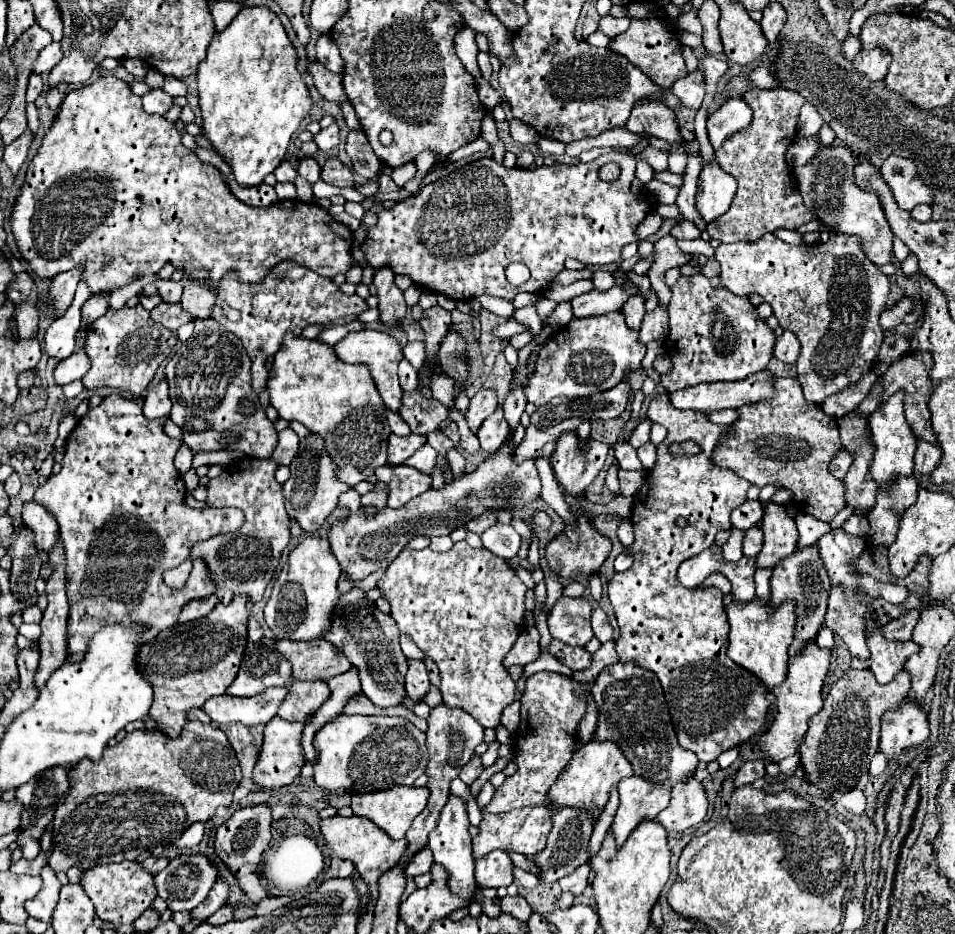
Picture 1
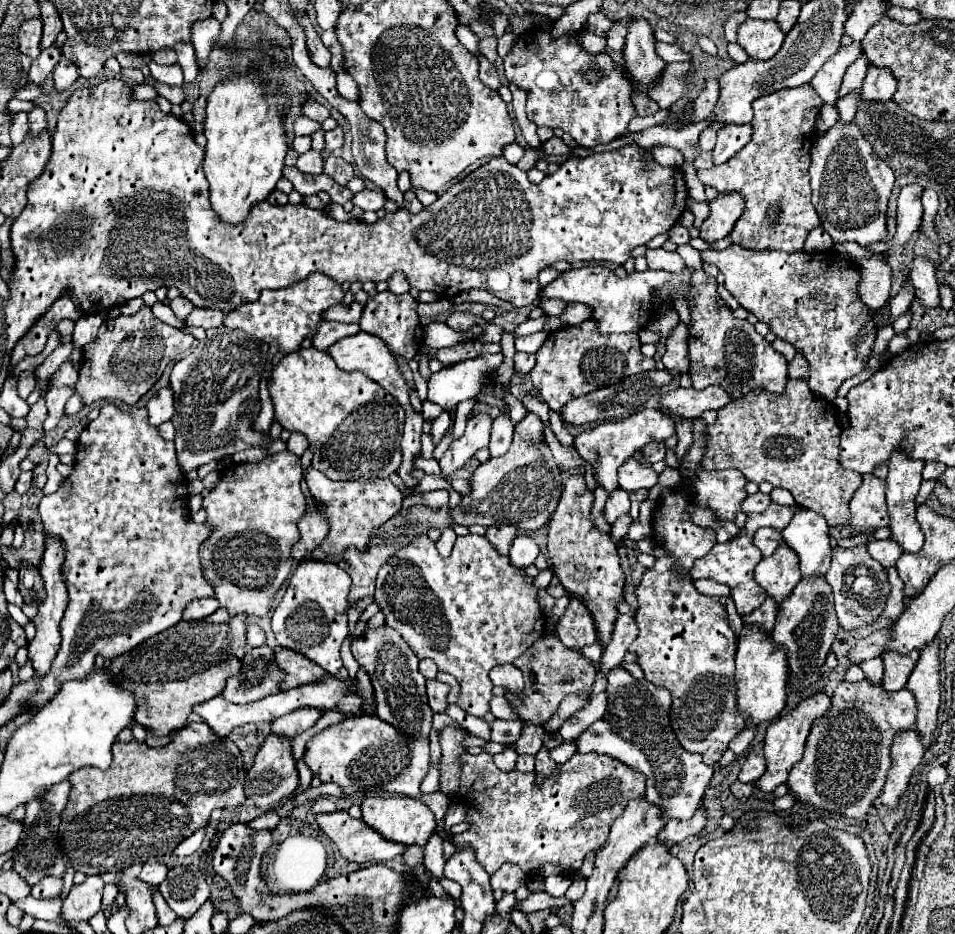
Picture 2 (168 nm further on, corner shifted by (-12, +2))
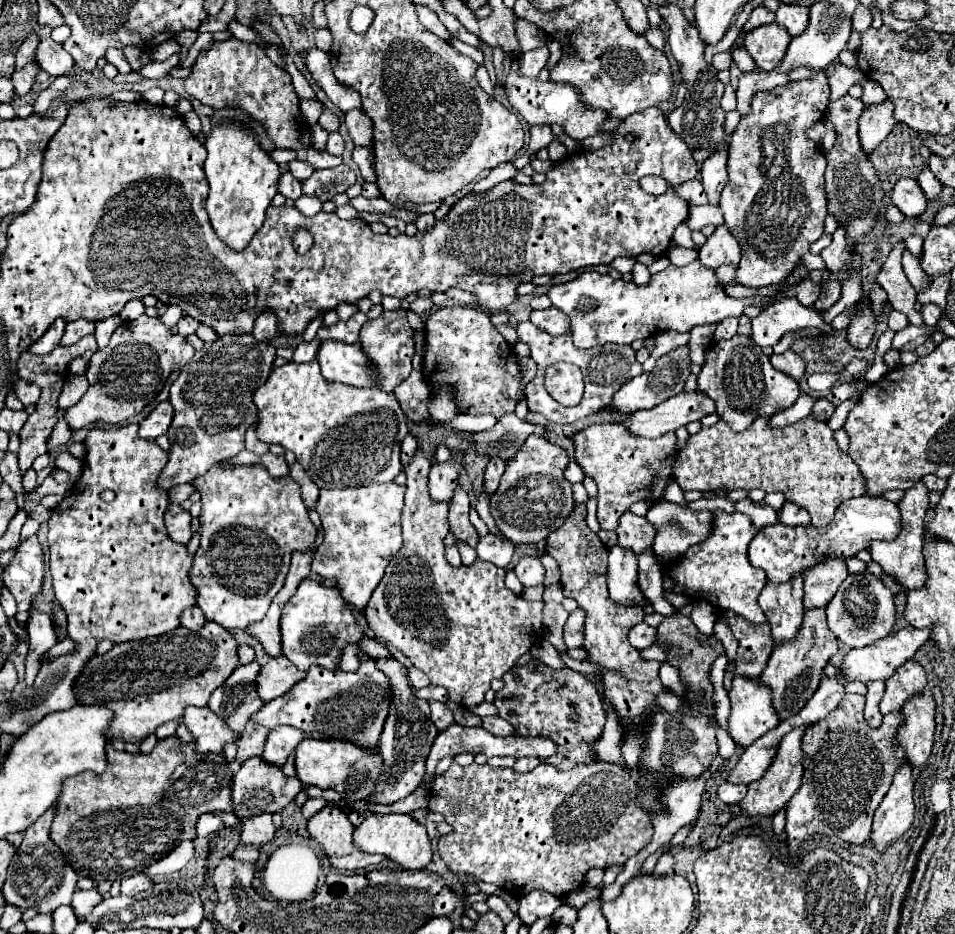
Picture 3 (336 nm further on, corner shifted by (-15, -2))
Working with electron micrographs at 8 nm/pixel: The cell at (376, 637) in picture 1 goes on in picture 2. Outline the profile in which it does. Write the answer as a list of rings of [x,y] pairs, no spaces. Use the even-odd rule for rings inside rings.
[[[385,623],[375,629],[365,627],[365,633],[351,641],[351,651],[359,667],[371,677],[377,697],[377,715],[407,735],[429,735],[433,711],[427,705],[425,677],[419,673],[419,659],[397,629],[389,629]]]

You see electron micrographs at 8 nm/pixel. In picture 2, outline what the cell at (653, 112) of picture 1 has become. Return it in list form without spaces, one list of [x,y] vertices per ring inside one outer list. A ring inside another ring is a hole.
[[[631,19],[629,33],[625,39],[625,63],[633,77],[633,105],[637,115],[647,117],[659,111],[657,101],[649,101],[649,89],[657,85],[657,77],[661,77],[661,69],[665,69],[665,61],[655,53],[655,37],[645,19]]]

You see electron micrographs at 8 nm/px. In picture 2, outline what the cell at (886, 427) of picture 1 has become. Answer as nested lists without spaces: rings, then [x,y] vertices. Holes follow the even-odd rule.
[[[903,449],[893,451],[887,461],[887,467],[889,467],[887,505],[889,505],[889,515],[891,515],[891,539],[895,539],[905,551],[911,551],[911,553],[921,549],[921,545],[923,545],[923,533],[915,519],[915,495],[923,481],[923,477],[921,477],[923,465],[925,465],[923,459],[911,459],[907,455],[907,451],[903,451]]]

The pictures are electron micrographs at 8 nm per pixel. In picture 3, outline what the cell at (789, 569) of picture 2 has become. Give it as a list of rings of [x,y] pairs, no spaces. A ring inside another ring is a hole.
[[[794,577],[788,583],[768,583],[760,593],[760,607],[772,627],[774,645],[782,645],[796,637],[802,625],[802,577]]]

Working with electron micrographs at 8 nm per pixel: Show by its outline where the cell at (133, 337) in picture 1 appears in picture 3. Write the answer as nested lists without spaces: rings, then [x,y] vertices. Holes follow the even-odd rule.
[[[142,315],[134,321],[126,321],[122,323],[110,337],[110,343],[106,349],[102,351],[96,351],[90,359],[90,365],[88,365],[88,371],[86,371],[86,377],[90,381],[90,387],[88,391],[82,395],[82,399],[68,407],[66,409],[66,423],[72,431],[78,431],[78,429],[84,429],[86,425],[90,423],[108,423],[108,425],[122,425],[126,419],[138,415],[146,405],[150,405],[156,395],[164,389],[168,377],[172,373],[178,373],[182,371],[190,359],[194,357],[194,347],[182,337],[182,335],[174,335],[168,327],[164,327],[164,323],[158,319],[158,317],[148,317],[148,315]]]

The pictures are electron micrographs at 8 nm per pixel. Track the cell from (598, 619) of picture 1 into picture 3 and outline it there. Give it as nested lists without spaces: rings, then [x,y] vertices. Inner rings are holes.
[[[638,623],[638,625],[628,633],[628,639],[630,639],[630,643],[632,643],[636,649],[652,647],[654,641],[656,641],[656,629],[650,627],[648,623]]]

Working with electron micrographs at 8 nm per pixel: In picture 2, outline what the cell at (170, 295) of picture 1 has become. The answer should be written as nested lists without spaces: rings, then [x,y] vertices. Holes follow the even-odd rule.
[[[175,297],[171,303],[169,303],[169,307],[173,309],[173,313],[179,317],[179,319],[187,319],[187,315],[191,313],[191,309],[193,309],[193,303],[191,301],[185,301],[185,297]]]

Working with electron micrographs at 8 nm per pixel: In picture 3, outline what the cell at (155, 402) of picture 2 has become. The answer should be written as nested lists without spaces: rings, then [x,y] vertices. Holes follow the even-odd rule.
[[[164,401],[160,403],[142,423],[140,423],[140,431],[138,435],[142,439],[156,439],[160,435],[166,435],[170,423],[172,423],[172,417],[174,417],[174,409],[170,405],[170,401]]]

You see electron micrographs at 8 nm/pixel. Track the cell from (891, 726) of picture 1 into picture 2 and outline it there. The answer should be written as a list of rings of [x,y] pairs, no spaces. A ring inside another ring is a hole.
[[[905,729],[905,733],[897,733],[891,747],[891,769],[887,773],[887,781],[879,801],[885,807],[895,807],[901,793],[905,791],[913,769],[921,763],[925,755],[925,745],[921,745],[921,737],[917,737],[917,729]]]

